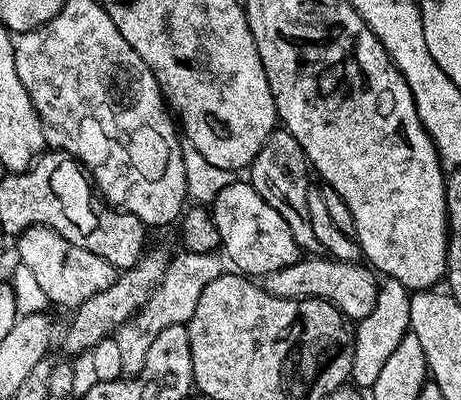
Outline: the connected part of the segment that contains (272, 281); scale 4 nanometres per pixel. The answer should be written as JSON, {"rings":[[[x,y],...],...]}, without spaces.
{"rings":[[[301,256],[294,264],[263,275],[266,292],[279,298],[321,298],[338,308],[349,320],[359,320],[374,312],[381,283],[377,271],[360,262],[343,262],[327,256]]]}

